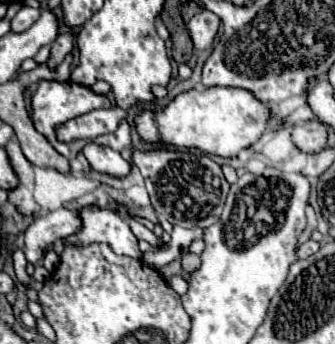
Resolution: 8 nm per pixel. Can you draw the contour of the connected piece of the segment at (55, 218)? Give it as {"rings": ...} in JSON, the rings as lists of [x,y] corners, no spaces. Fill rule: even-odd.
{"rings":[[[60,208],[54,212],[48,212],[34,220],[26,228],[26,258],[28,262],[36,262],[40,258],[40,252],[44,252],[48,246],[52,246],[56,240],[74,236],[82,228],[82,220],[78,220],[78,210]]]}

